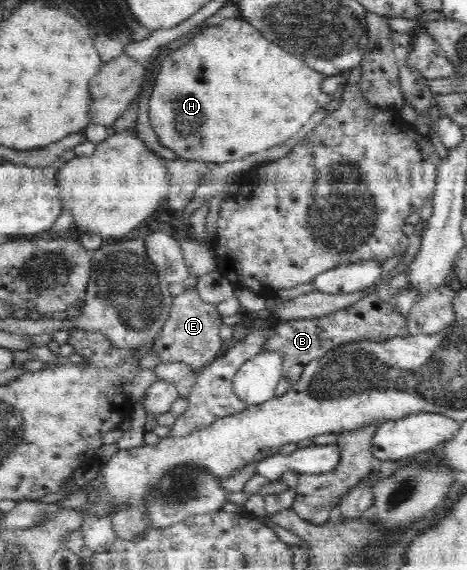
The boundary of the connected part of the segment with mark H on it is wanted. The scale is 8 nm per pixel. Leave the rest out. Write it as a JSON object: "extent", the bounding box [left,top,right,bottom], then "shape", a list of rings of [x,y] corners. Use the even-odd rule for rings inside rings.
{"extent":[149,18,325,165],"shape":[[[242,18],[209,26],[161,60],[149,101],[158,141],[178,158],[210,165],[269,150],[297,134],[314,112],[325,76],[269,42]]]}

